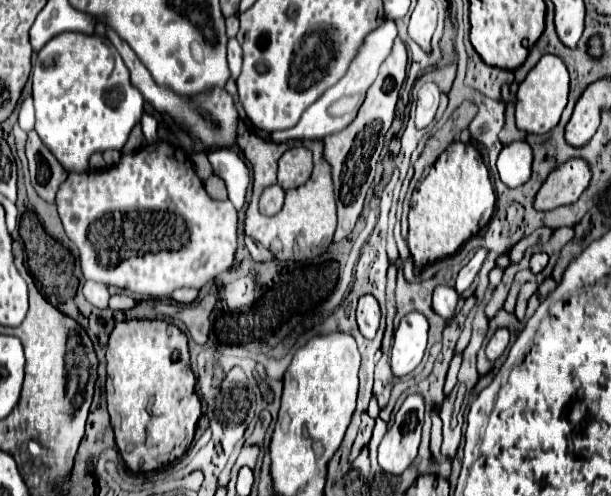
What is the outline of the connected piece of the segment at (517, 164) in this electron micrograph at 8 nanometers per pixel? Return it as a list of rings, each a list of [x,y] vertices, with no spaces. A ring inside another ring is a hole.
[[[512,142],[502,148],[496,166],[500,180],[508,188],[522,186],[532,172],[532,148],[526,142]]]

